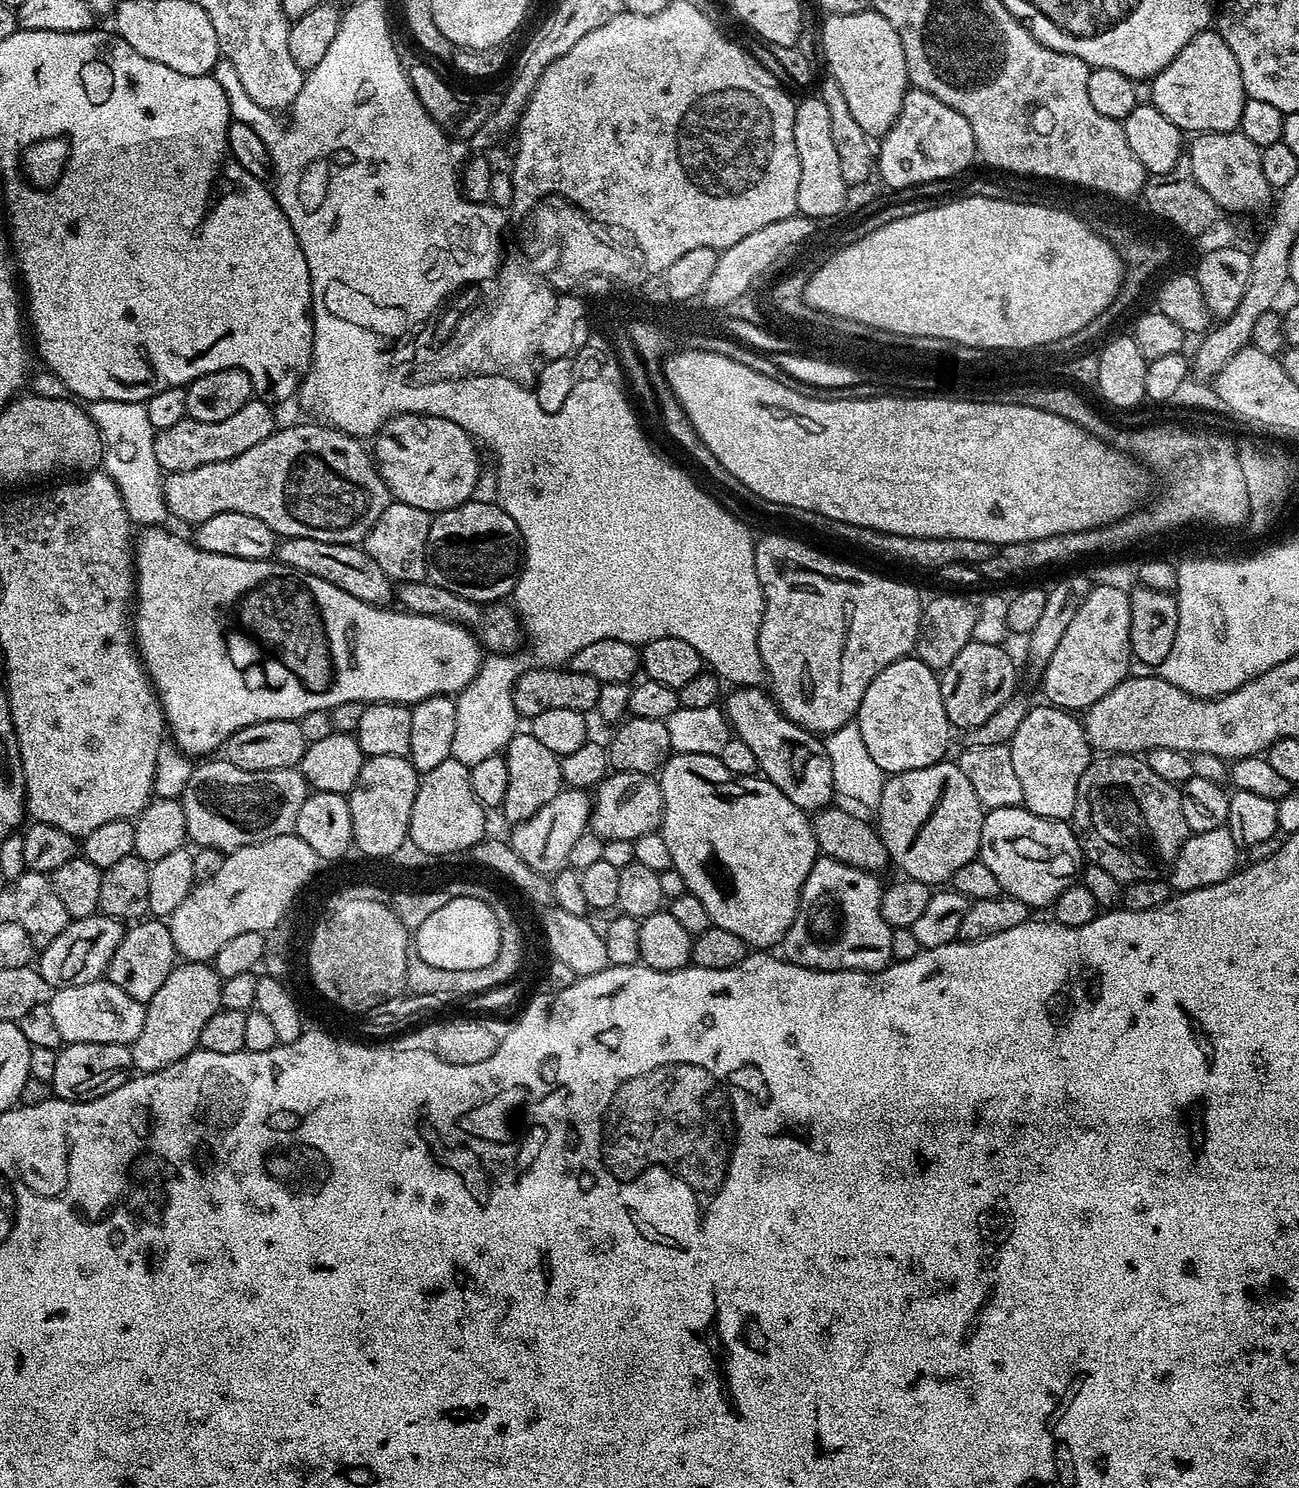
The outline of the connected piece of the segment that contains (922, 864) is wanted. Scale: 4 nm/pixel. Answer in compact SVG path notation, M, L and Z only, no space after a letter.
M948 763L889 775L878 805L878 831L889 861L897 864L907 879L931 886L951 881L954 870L980 855L986 809L978 802L978 794L974 794L974 786L962 774L959 763Z

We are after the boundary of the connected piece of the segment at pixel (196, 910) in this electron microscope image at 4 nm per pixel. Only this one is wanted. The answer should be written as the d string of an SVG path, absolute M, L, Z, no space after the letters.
M295 834L270 838L227 853L219 870L213 876L201 879L184 899L182 906L178 906L178 910L174 910L172 915L167 917L170 938L177 953L188 962L208 962L237 934L271 933L272 929L281 923L280 913L289 900L292 900L292 893L299 888L300 882L304 881L308 872L317 870L318 857L314 850L310 850L310 846L306 846L306 842L302 842L302 838Z

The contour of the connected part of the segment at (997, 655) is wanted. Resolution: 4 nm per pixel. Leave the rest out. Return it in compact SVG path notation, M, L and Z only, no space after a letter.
M969 642L958 654L950 666L946 666L939 677L942 706L946 710L946 718L953 729L967 730L977 728L986 722L1001 708L1003 704L1013 699L1012 691L1016 688L1016 664L1004 653L1005 649L999 644L977 644Z

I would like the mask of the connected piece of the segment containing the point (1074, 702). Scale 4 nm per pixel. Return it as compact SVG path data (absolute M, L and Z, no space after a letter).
M1105 584L1089 587L1080 609L1066 626L1066 634L1062 634L1062 642L1058 642L1058 650L1054 650L1047 668L1043 669L1044 692L1049 705L1065 710L1086 710L1126 679L1130 672L1128 660L1133 659L1131 617L1132 601L1125 589Z

